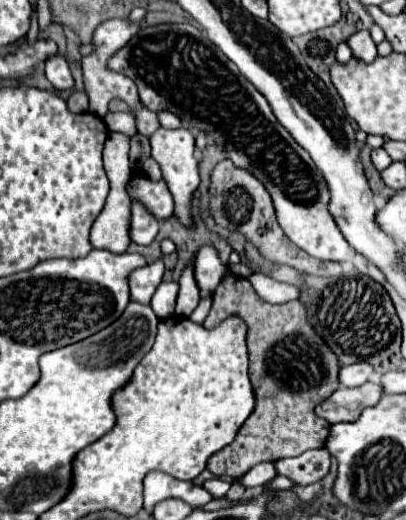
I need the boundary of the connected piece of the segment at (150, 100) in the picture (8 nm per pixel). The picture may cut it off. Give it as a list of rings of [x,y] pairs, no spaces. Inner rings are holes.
[[[190,23],[144,27],[128,41],[128,45],[124,45],[108,59],[108,67],[136,81],[140,99],[148,109],[174,113],[176,117],[180,117],[182,127],[194,129],[194,133],[212,133],[214,143],[226,149],[226,157],[232,159],[234,167],[244,169],[262,181],[262,185],[272,197],[278,225],[282,227],[286,237],[296,243],[302,251],[320,261],[356,261],[356,251],[342,237],[340,229],[336,227],[326,209],[328,187],[318,175],[310,155],[290,137],[284,127],[280,127],[264,95],[246,81],[246,77],[236,69],[236,65],[228,61],[228,57],[224,57],[224,53],[220,53],[220,49],[216,49],[216,45],[212,45],[212,41],[208,41],[208,37],[200,33],[200,29]]]

